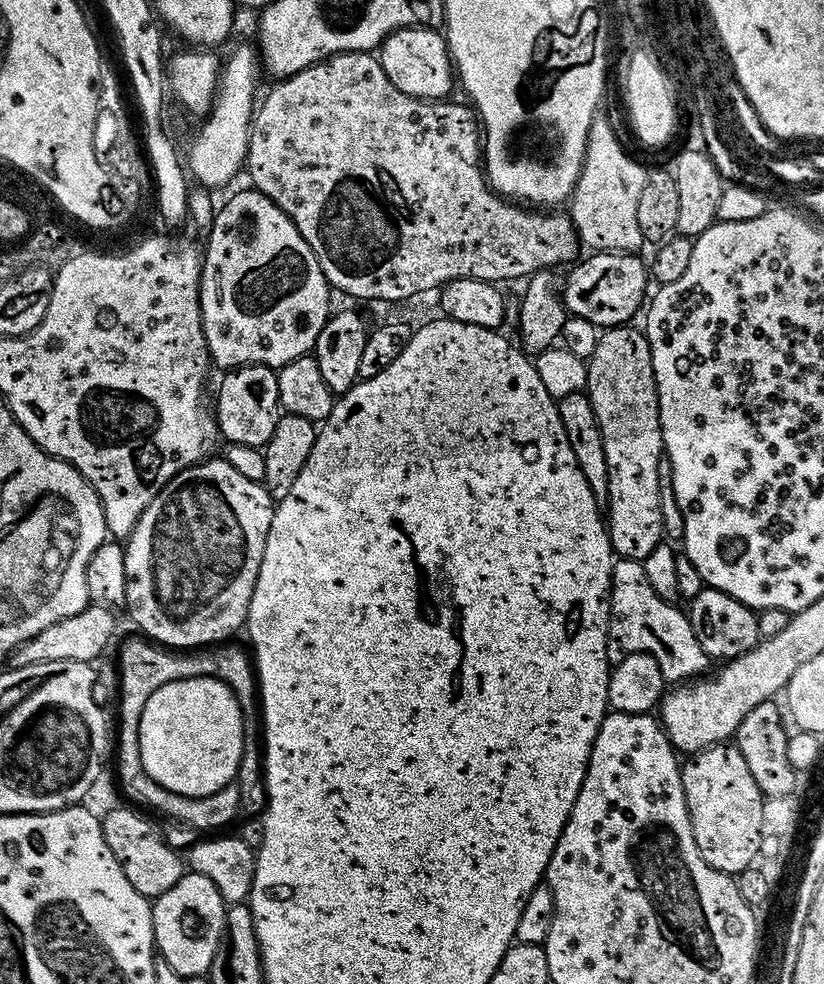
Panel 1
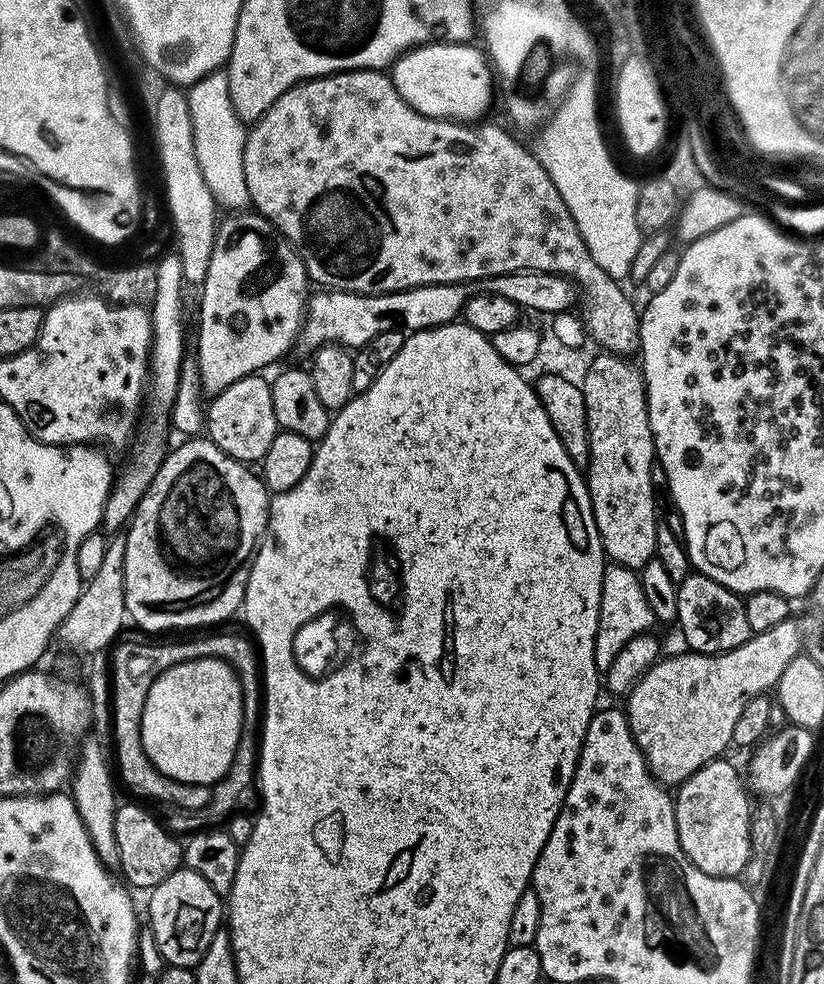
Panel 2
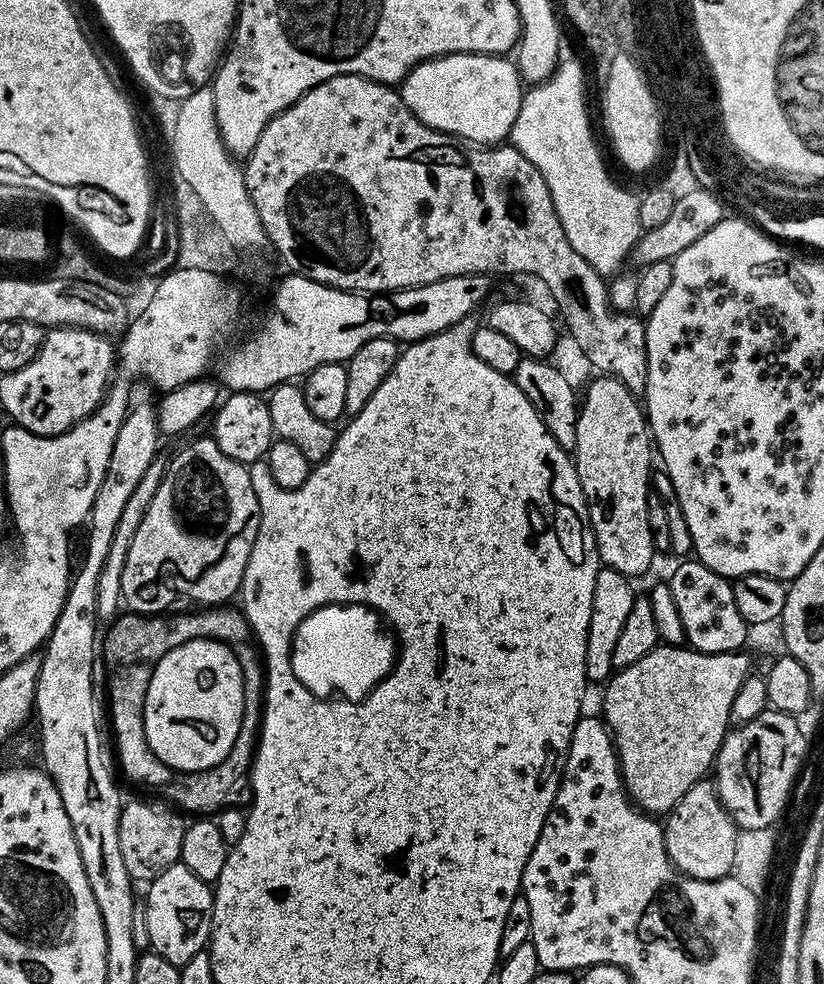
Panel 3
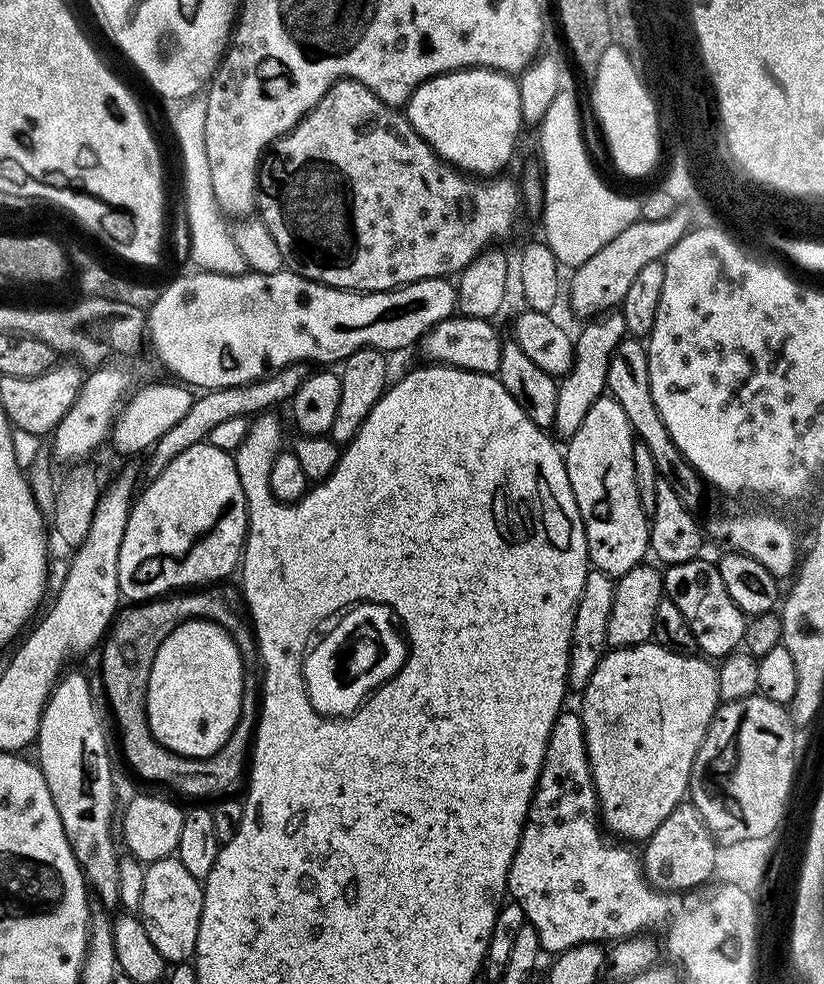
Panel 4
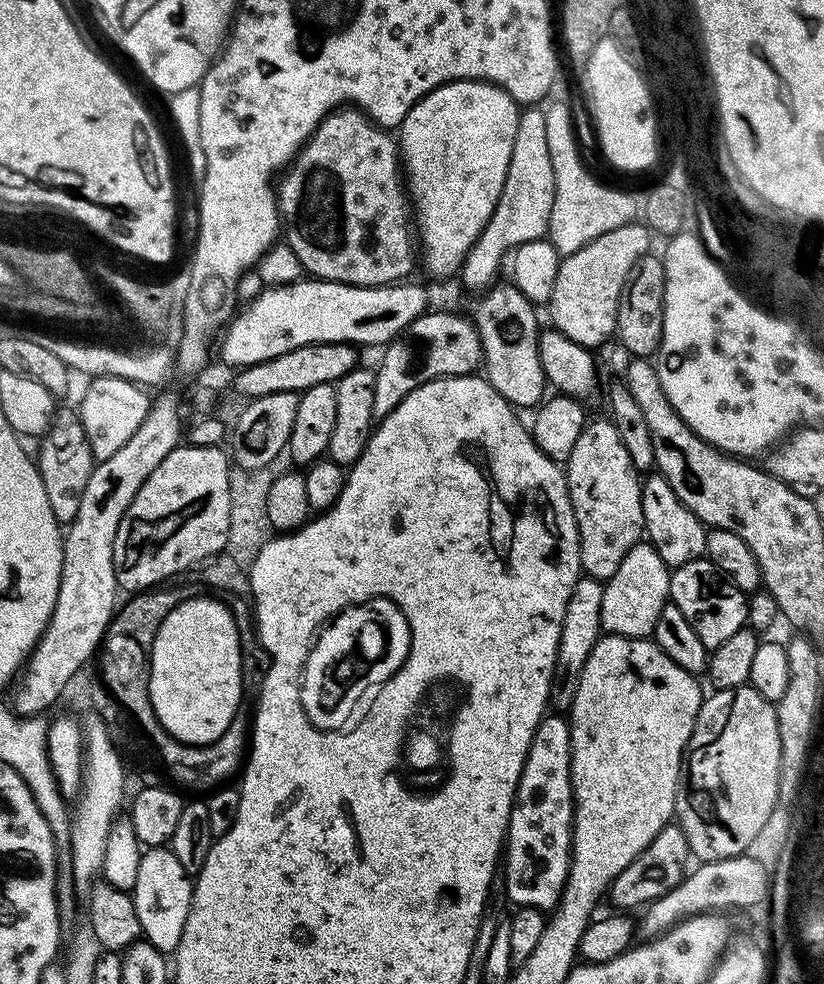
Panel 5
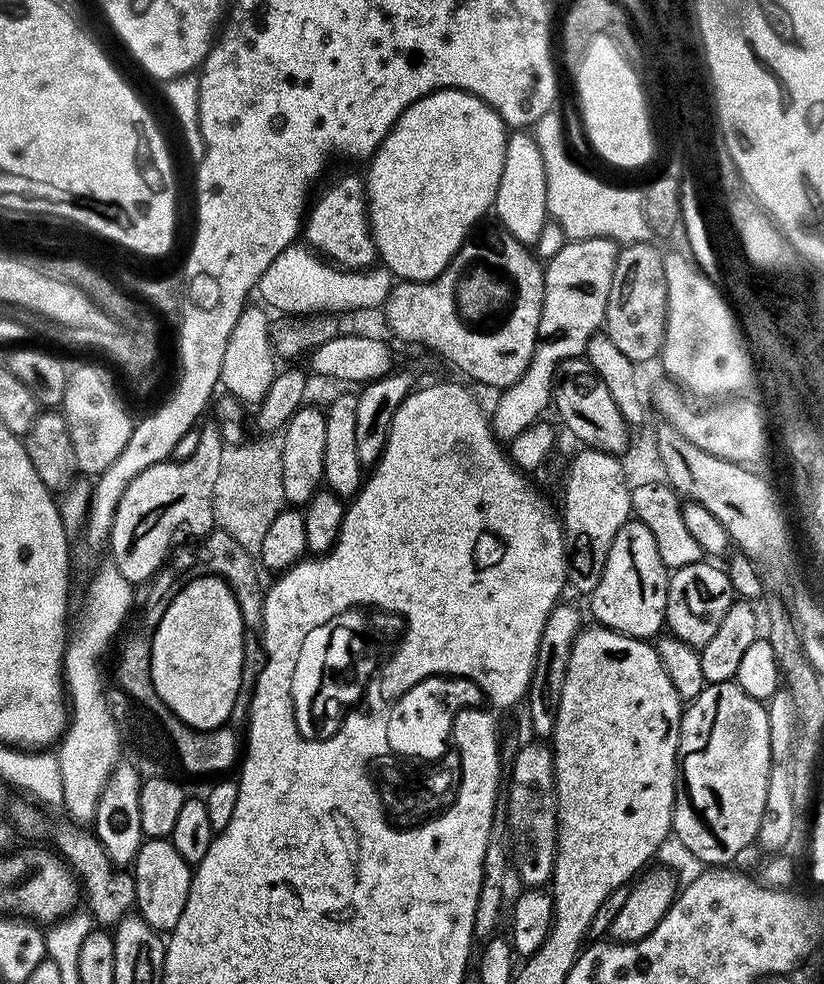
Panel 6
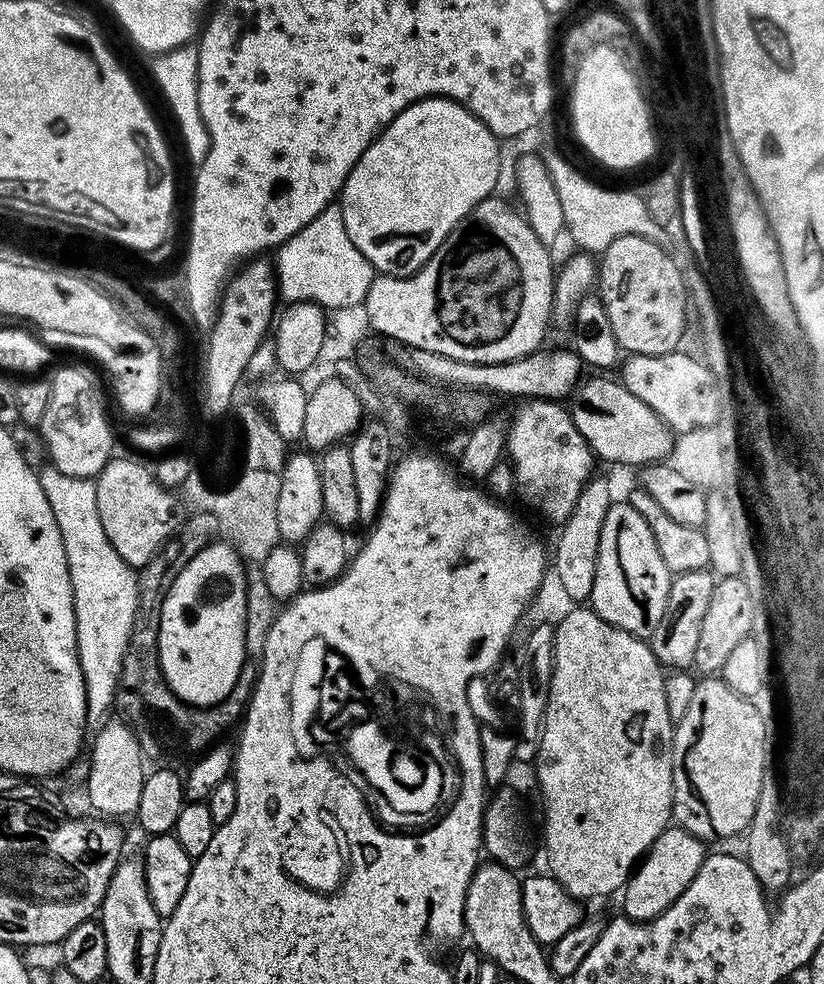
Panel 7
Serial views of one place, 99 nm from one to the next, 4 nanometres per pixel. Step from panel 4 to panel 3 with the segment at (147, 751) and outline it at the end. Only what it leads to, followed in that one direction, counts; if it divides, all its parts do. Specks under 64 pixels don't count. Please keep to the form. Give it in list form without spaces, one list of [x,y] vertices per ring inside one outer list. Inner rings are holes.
[[[242,722],[238,738],[234,746],[230,746],[230,754],[226,754],[218,766],[210,766],[201,772],[185,772],[175,777],[176,785],[175,780],[171,785],[173,798],[185,808],[185,813],[196,812],[192,814],[215,814],[223,808],[247,805],[252,799],[251,774],[257,747],[258,734],[252,731],[252,724]]]

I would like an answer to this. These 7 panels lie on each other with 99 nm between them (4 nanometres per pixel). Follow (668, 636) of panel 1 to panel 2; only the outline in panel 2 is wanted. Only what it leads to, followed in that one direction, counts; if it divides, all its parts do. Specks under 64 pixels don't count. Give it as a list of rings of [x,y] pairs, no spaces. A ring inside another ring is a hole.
[[[605,563],[602,574],[602,598],[598,610],[598,634],[594,638],[594,662],[596,669],[602,674],[610,670],[610,662],[630,642],[630,638],[645,635],[651,624],[657,623],[656,616],[650,610],[650,602],[646,602],[646,594],[642,594],[640,577],[637,569],[627,568],[621,564]]]

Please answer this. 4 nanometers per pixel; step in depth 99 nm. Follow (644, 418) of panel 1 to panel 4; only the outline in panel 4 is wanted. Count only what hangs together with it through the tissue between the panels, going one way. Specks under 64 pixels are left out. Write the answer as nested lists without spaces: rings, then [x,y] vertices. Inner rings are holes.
[[[605,394],[598,398],[598,402],[594,402],[594,406],[590,406],[582,426],[578,426],[573,436],[567,437],[568,448],[563,449],[566,474],[570,478],[570,486],[574,490],[574,498],[578,502],[578,510],[584,523],[588,563],[595,571],[604,572],[613,578],[624,576],[639,564],[645,563],[650,552],[650,516],[638,498],[634,474],[634,446],[637,442],[630,418],[626,418],[626,410],[622,410],[622,406],[611,394]]]

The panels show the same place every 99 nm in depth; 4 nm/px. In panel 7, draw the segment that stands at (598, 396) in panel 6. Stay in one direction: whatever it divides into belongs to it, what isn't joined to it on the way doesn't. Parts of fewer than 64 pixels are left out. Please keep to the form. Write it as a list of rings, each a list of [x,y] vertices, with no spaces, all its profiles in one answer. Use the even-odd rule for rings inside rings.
[[[592,374],[589,380],[588,377],[581,379],[570,397],[572,421],[578,434],[582,434],[582,438],[586,438],[586,442],[592,448],[593,457],[600,459],[601,456],[609,465],[628,463],[633,466],[646,466],[651,462],[665,461],[674,447],[674,432],[668,423],[658,414],[654,414],[654,410],[646,406],[642,398],[634,398],[634,394],[626,390],[626,386],[619,379],[607,380],[604,376],[607,375]]]

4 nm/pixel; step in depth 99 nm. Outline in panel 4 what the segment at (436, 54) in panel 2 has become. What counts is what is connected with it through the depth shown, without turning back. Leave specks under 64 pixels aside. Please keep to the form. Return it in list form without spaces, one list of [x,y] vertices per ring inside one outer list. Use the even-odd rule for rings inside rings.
[[[462,68],[458,72],[443,72],[440,76],[436,76],[432,80],[427,80],[424,84],[419,84],[414,90],[412,97],[408,99],[406,115],[409,122],[414,126],[414,130],[417,134],[420,135],[446,163],[453,164],[453,166],[460,169],[461,172],[471,174],[477,178],[492,178],[507,169],[504,167],[512,160],[512,151],[516,148],[516,139],[520,136],[520,128],[522,129],[519,108],[519,86],[517,81],[513,79],[509,73],[496,72],[493,68]]]

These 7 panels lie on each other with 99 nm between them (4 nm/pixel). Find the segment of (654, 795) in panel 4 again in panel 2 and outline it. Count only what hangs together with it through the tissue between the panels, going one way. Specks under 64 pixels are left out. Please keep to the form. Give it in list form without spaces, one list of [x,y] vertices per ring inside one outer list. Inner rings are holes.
[[[789,618],[778,622],[778,626],[770,630],[757,632],[749,640],[742,642],[742,646],[729,652],[707,656],[705,652],[684,650],[681,656],[665,655],[654,666],[650,666],[650,670],[646,670],[644,677],[626,697],[626,715],[630,730],[644,755],[644,761],[655,779],[665,786],[679,786],[702,766],[706,766],[711,760],[721,759],[727,753],[724,751],[732,744],[734,725],[738,723],[738,718],[742,718],[746,702],[775,689],[782,678],[782,670],[790,666],[795,656],[801,655],[802,632],[794,620]]]

